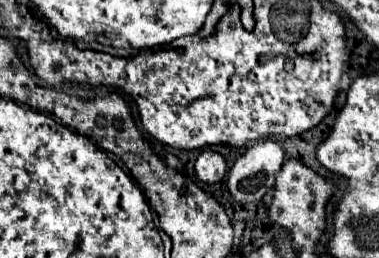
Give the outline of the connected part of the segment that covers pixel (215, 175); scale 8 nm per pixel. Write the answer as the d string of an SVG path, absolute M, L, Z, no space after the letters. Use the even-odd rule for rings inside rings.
M204 151L194 163L194 171L202 183L218 183L226 173L226 159L214 151Z

